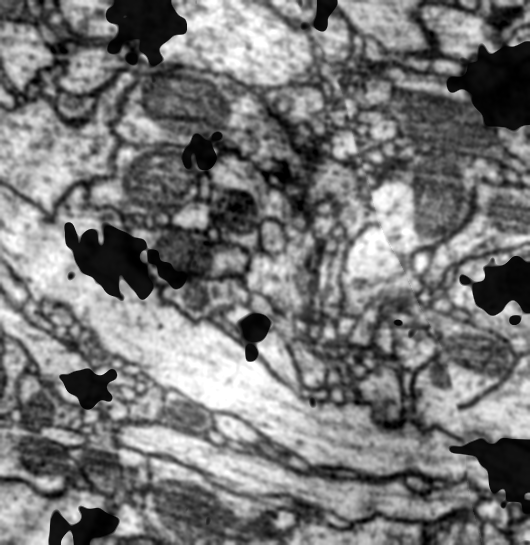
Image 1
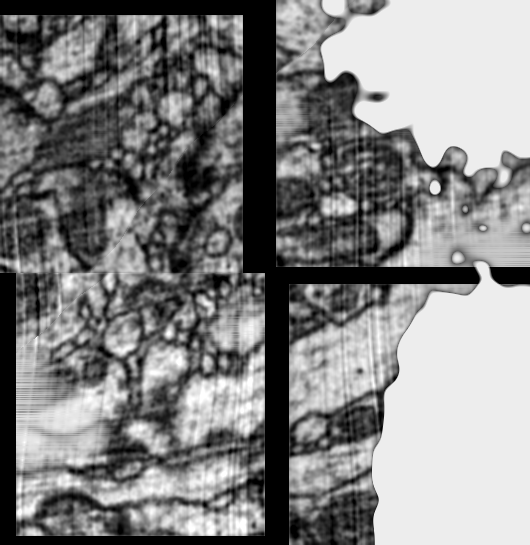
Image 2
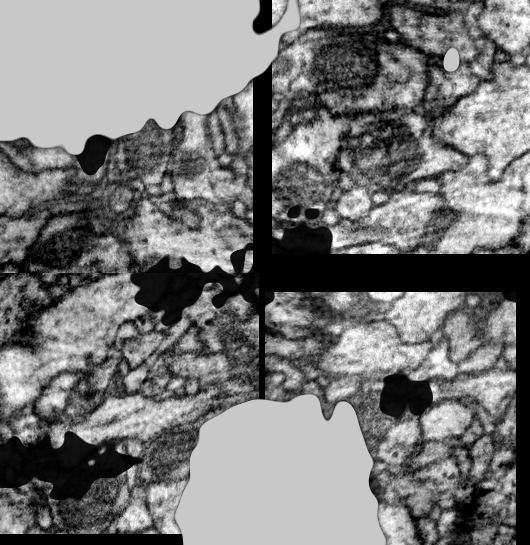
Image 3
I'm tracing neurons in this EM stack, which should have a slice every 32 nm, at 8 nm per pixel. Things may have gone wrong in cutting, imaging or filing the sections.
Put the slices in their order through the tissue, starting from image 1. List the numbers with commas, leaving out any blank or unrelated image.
1, 2, 3

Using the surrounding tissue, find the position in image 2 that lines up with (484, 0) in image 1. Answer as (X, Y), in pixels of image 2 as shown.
(44, 22)

